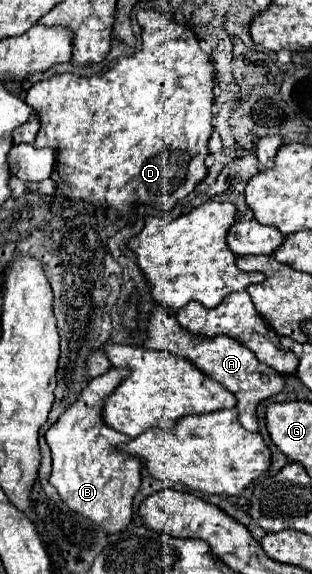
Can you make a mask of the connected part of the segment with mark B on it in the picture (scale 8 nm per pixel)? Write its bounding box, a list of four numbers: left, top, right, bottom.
[46,367,142,533]

